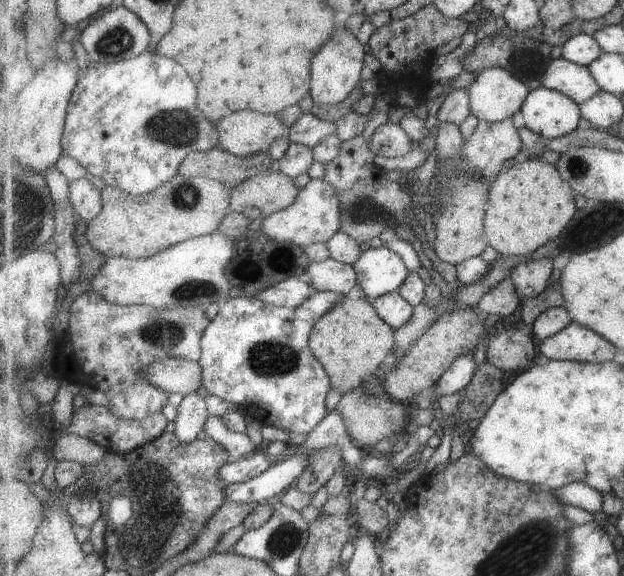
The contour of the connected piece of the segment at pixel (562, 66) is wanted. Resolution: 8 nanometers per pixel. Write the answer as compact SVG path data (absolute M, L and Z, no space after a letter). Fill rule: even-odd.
M561 57L554 59L544 74L542 86L558 90L578 103L586 103L596 97L602 87L589 66L580 65Z

